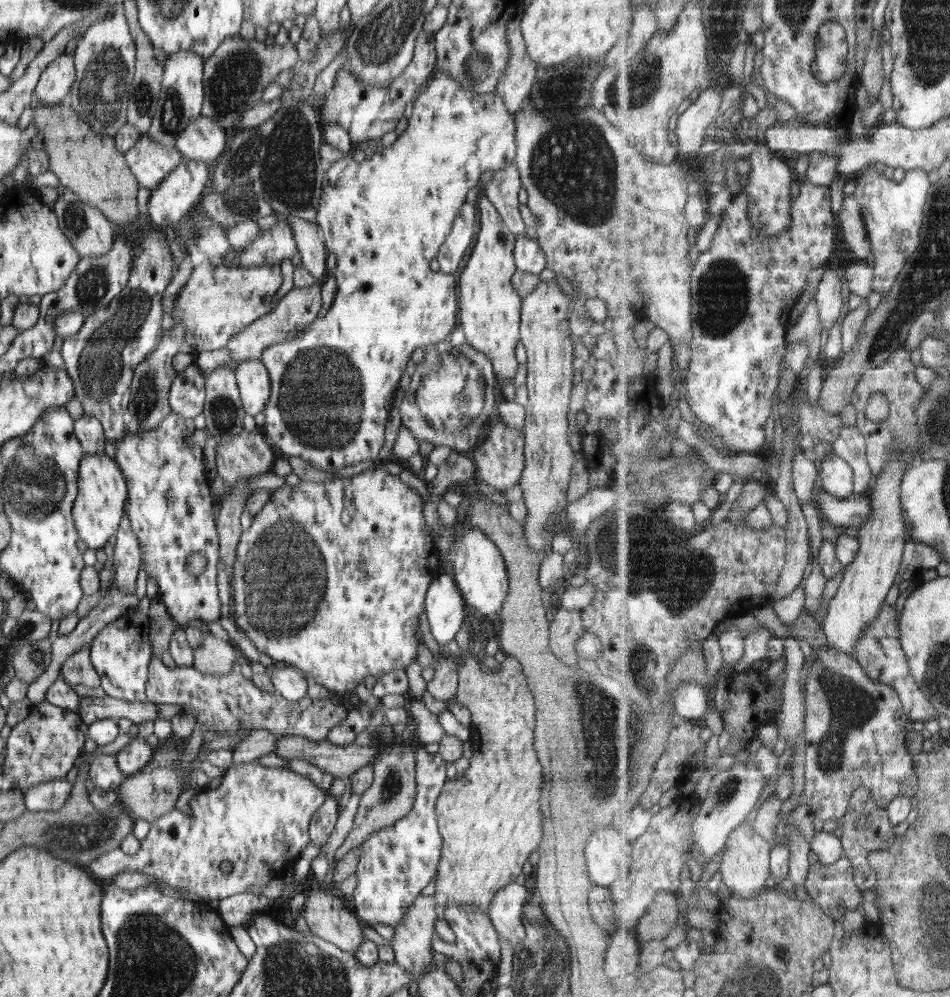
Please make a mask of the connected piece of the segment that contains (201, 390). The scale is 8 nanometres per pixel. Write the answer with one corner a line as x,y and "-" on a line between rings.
191,363
174,377
168,402
171,412
182,418
196,418
205,405
205,377

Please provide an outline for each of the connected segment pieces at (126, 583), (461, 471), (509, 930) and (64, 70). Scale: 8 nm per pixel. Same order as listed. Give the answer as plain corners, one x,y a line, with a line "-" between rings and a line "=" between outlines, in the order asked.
127,514
120,521
119,529
113,541
115,545
113,562
115,581
113,586
102,588
102,593
106,594
112,589
126,589
134,593
136,590
136,576
141,565
142,550
=
452,451
446,461
437,468
438,473
431,481
430,492
442,496
453,489
458,482
474,478
477,466
472,459
=
512,882
503,886
492,898
489,908
490,920
499,936
506,938
513,947
525,937
522,915
528,890
=
60,54
40,75
33,96
45,104
53,106
68,97
76,78
75,64
72,55

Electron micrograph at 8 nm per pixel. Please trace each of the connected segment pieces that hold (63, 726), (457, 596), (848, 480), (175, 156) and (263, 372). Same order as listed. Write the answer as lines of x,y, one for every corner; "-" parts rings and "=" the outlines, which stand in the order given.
44,700
31,708
31,713
24,719
15,724
14,727
11,728
11,732
9,737
6,739
6,752
4,752
4,764
2,764
2,771
4,771
4,780
5,780
5,788
10,788
10,790
16,790
19,788
21,792
25,792
31,786
35,784
42,784
44,782
56,781
57,779
65,779
68,772
74,767
74,762
81,756
82,751
84,750
84,742
86,742
86,734
87,734
87,724
80,718
80,712
71,712
67,709
62,709
60,707
56,707
52,705
52,703
=
440,574
430,583
425,612
430,632
440,647
454,640
462,627
465,605
452,574
=
836,452
832,457
826,457
822,476
824,477
825,490
838,498
848,498
856,493
855,467
851,462
842,458
=
142,133
138,143
124,155
128,166
132,168
139,189
154,191
166,176
176,169
184,157
177,148
164,148
152,143
147,133
=
243,360
235,370
245,414
256,416
265,409
271,395
271,382
268,369
259,360

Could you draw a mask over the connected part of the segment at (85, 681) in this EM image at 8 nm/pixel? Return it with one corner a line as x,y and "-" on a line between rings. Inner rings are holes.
86,645
80,651
72,654
61,668
61,678
73,688
74,685
88,688
98,688
101,686
100,676
97,674
92,661
90,661
91,645

